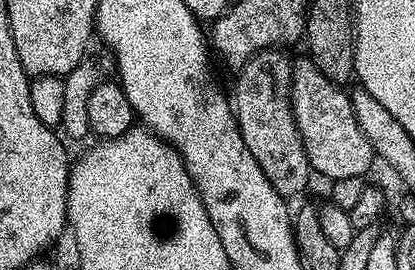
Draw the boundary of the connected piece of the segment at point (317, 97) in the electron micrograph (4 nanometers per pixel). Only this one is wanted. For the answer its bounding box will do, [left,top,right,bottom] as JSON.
[291,59,375,182]

